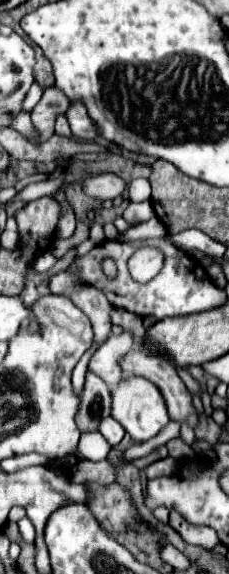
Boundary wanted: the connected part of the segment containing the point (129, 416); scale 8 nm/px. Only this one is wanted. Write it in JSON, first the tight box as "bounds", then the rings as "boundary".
{"bounds":[111,377,171,443],"boundary":[[[129,377],[127,381],[121,381],[111,395],[113,395],[111,415],[125,427],[125,431],[137,443],[149,441],[171,421],[167,415],[167,405],[165,405],[165,399],[163,399],[159,387],[145,377]]]}

